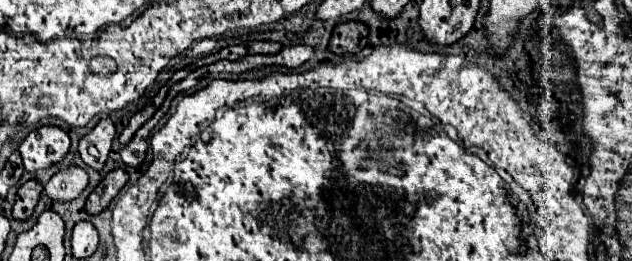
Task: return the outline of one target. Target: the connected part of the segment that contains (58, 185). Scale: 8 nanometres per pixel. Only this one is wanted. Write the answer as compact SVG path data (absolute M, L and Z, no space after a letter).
M71 165L67 171L61 171L51 177L51 181L45 185L45 193L53 201L67 203L67 201L77 199L81 191L87 187L87 183L89 183L87 173L81 167Z

